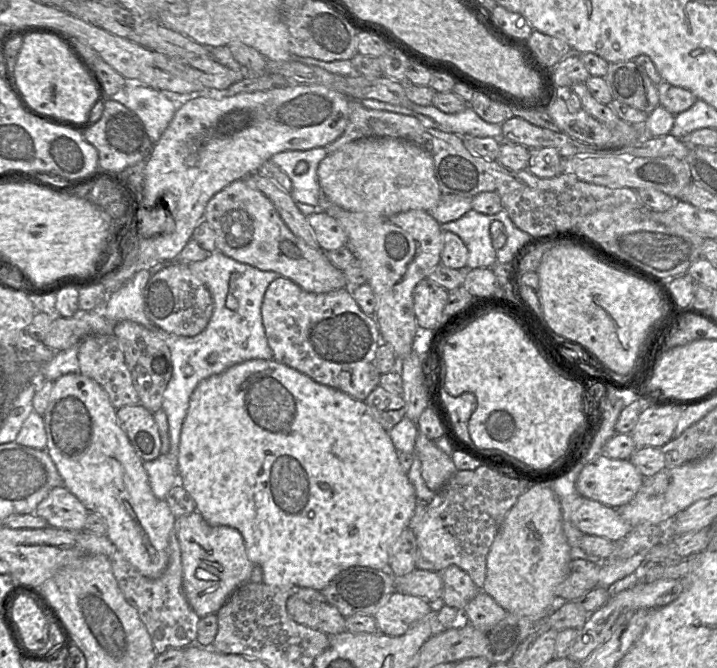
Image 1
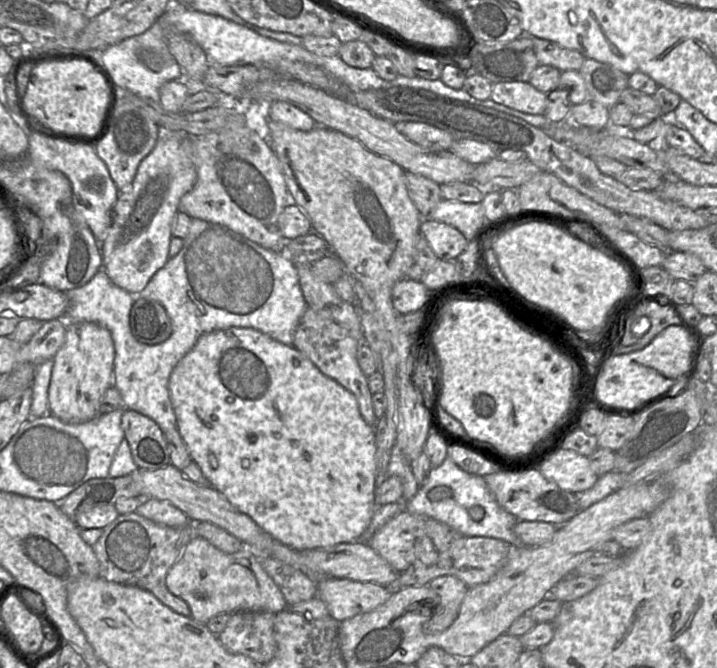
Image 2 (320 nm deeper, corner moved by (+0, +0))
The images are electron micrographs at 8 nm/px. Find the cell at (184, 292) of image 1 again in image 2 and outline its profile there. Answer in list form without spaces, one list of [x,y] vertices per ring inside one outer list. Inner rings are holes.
[[[140,297],[130,309],[129,325],[135,339],[147,345],[166,341],[172,334],[165,308],[157,301]]]

